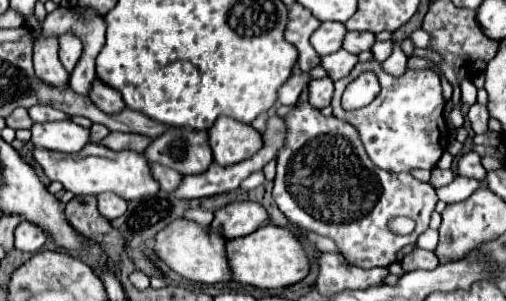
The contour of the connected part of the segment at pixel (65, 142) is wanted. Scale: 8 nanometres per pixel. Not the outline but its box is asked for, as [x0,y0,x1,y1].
[30,120,90,154]

